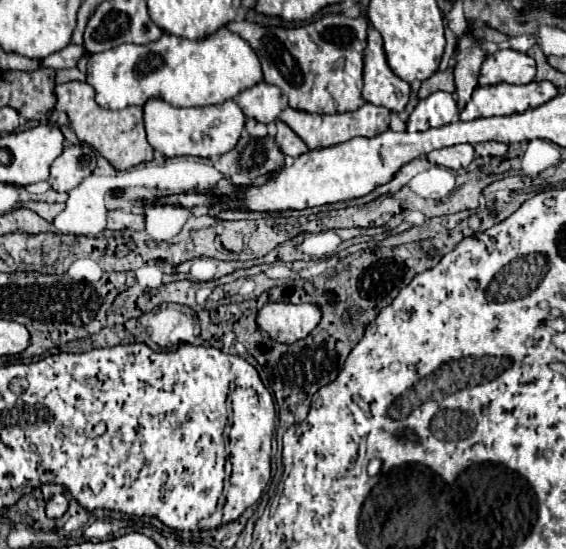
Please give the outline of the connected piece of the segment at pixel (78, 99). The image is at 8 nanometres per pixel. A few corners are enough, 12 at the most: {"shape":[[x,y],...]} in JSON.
{"shape":[[89,83],[55,87],[81,143],[115,169],[153,161],[143,107],[95,103]]}

